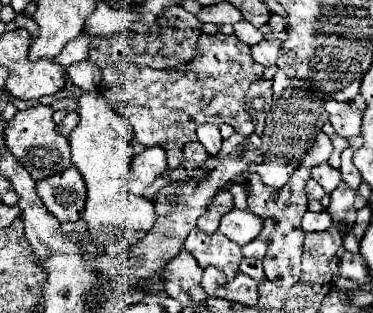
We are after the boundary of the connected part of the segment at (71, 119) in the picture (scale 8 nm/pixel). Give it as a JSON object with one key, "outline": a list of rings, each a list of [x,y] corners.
{"outline":[[[67,113],[65,119],[57,125],[57,131],[59,131],[63,137],[67,137],[67,135],[77,127],[77,123],[79,123],[79,115],[77,115],[77,113]]]}

